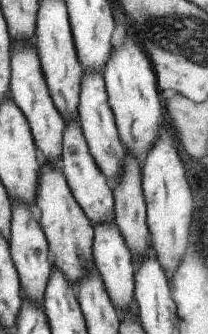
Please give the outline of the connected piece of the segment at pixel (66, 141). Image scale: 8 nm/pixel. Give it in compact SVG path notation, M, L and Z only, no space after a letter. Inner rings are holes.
M72 120L72 122L66 122L64 127L64 136L62 136L62 146L64 146L64 152L62 152L61 169L66 178L66 184L76 200L76 204L80 205L80 208L86 212L86 216L90 219L92 228L94 224L100 224L102 220L104 222L114 222L114 205L115 200L112 194L108 180L106 176L98 170L96 162L92 160L92 154L88 150L88 144L84 140L84 134L82 134L82 127L79 120Z

